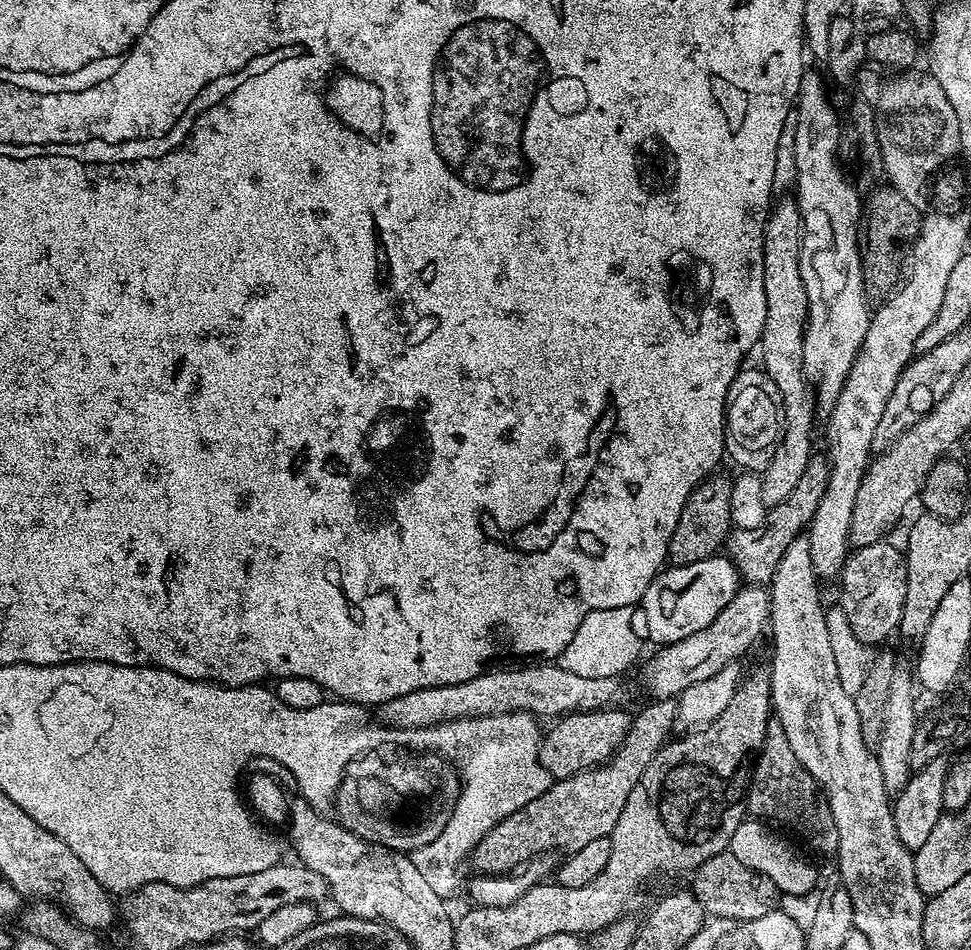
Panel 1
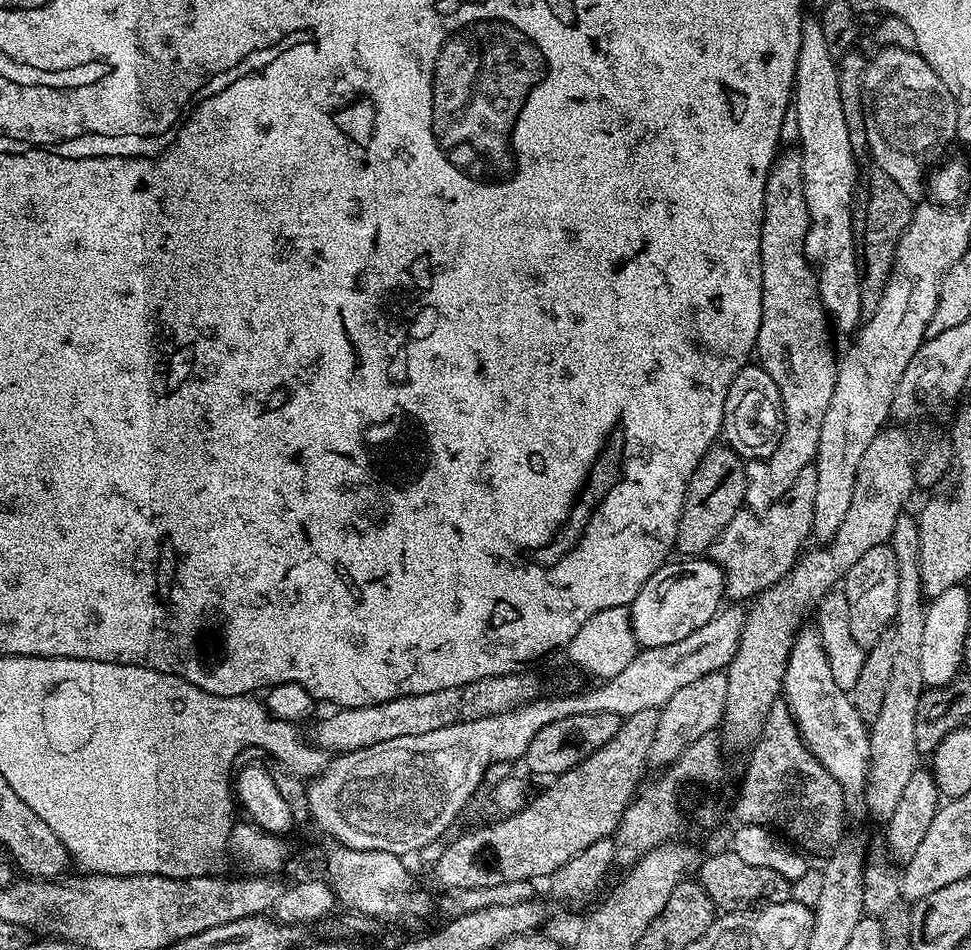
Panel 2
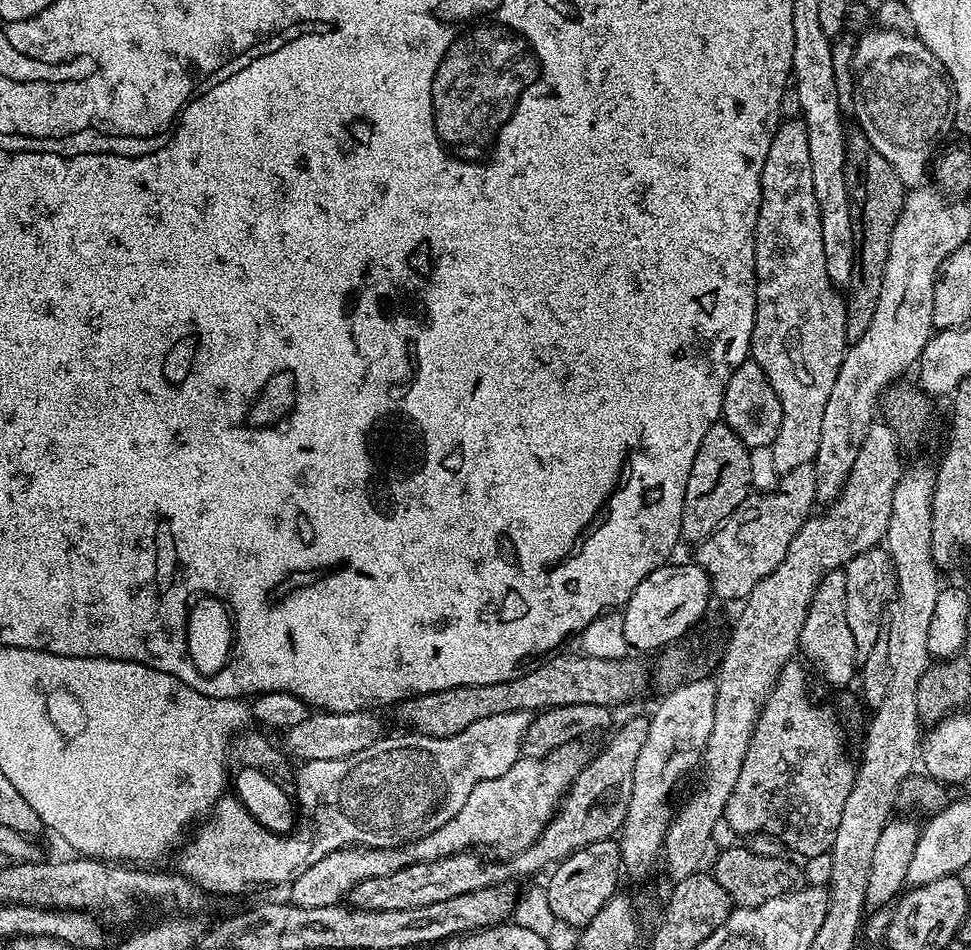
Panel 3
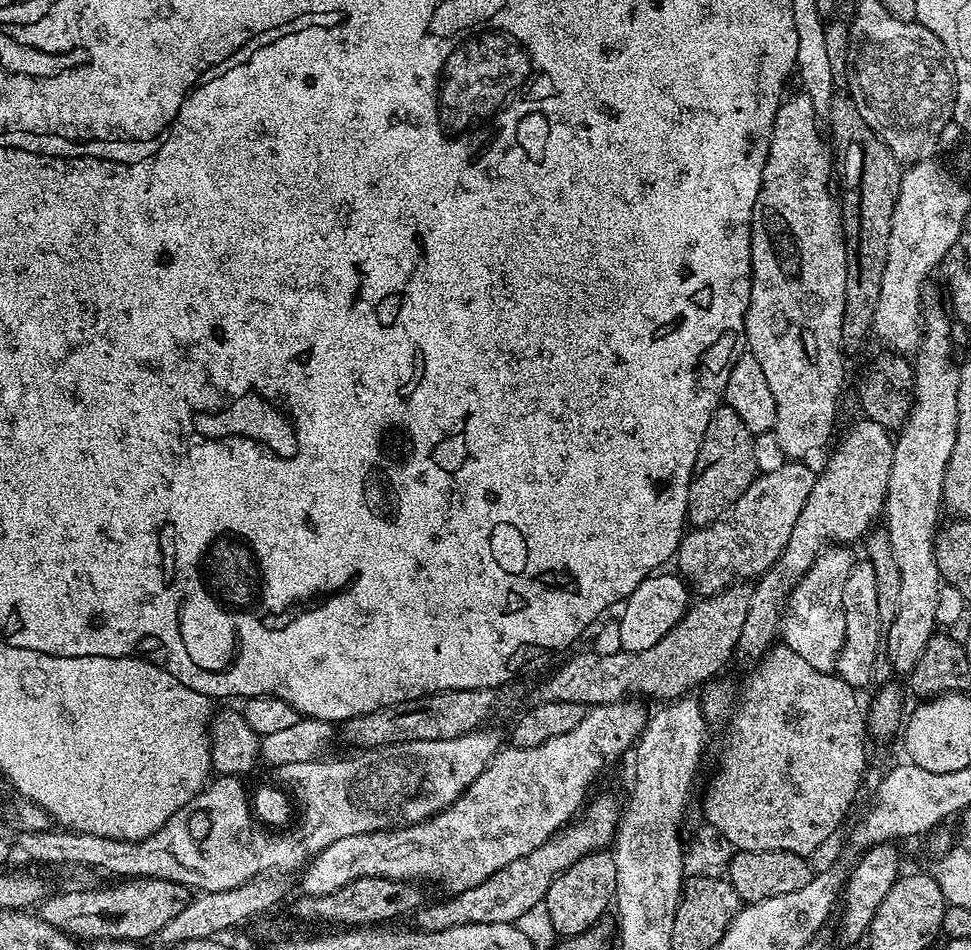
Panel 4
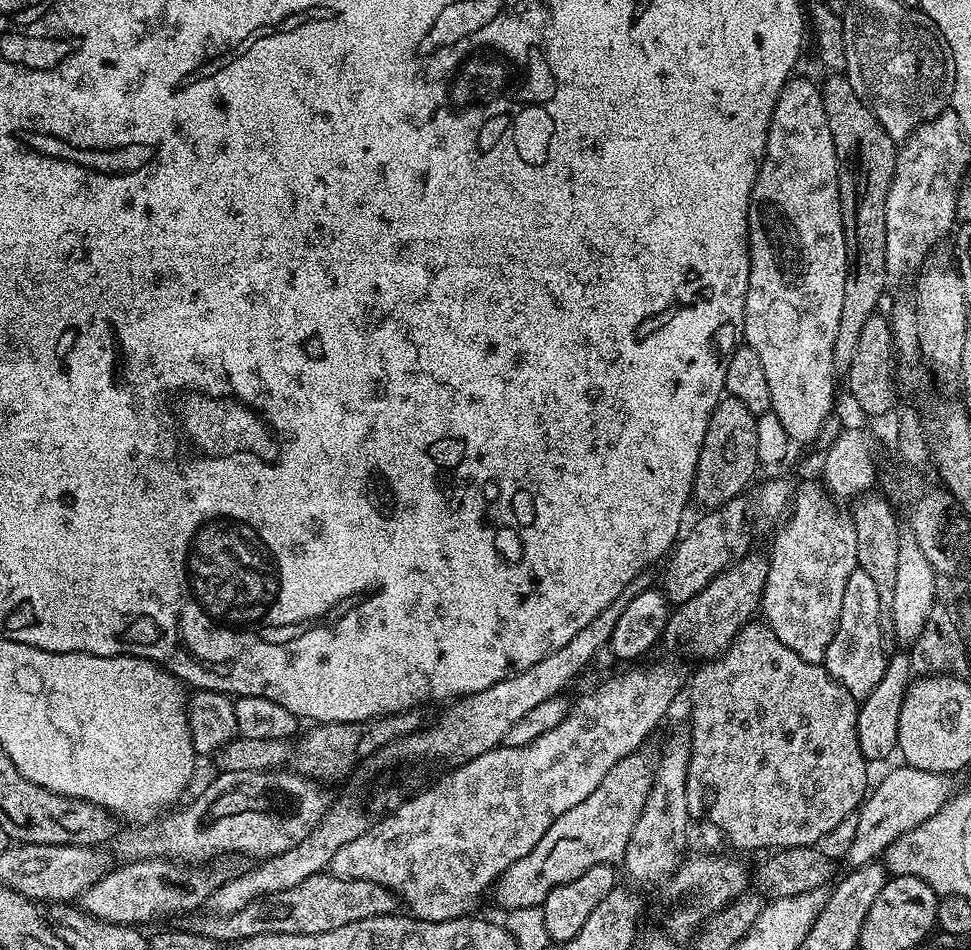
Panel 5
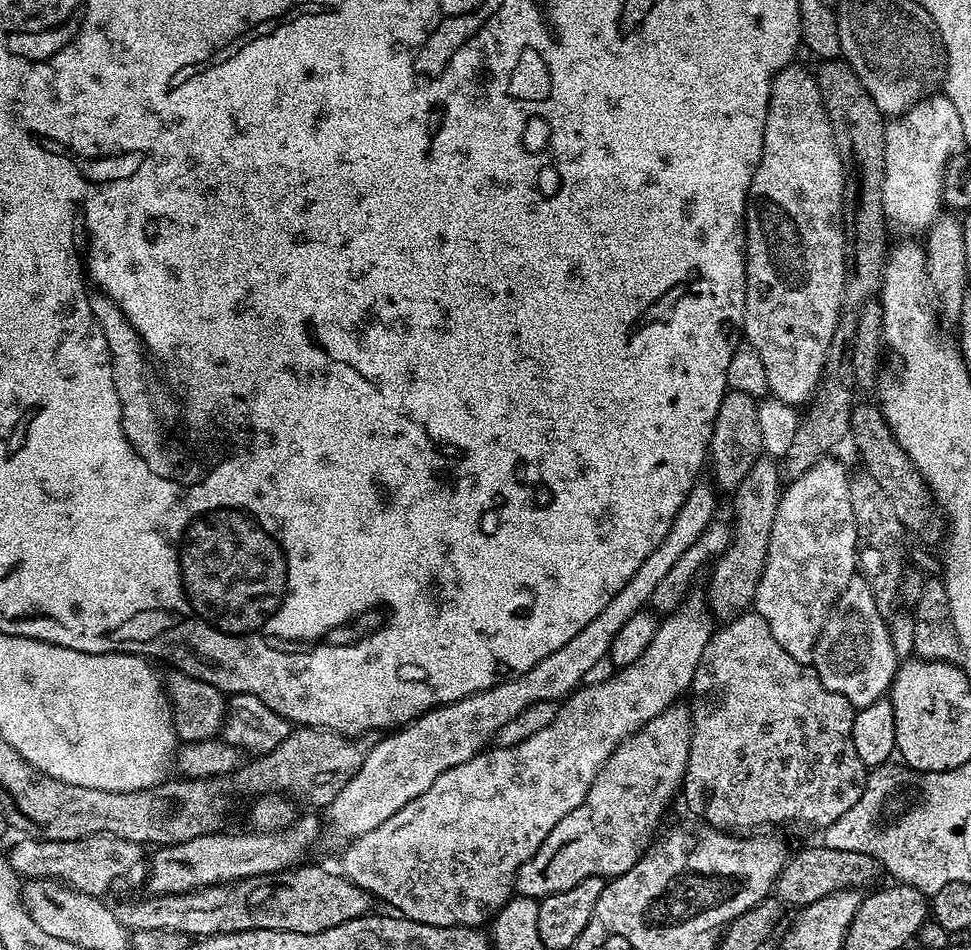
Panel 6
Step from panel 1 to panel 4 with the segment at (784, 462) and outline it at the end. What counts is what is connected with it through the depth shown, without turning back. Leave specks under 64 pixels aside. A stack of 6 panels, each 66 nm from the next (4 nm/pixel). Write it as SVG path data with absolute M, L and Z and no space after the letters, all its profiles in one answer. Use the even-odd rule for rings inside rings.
M789 95L781 103L778 114L774 118L774 130L770 134L770 150L766 154L766 166L762 170L762 186L758 190L758 198L754 202L752 215L752 289L750 290L750 306L744 319L744 339L747 351L758 358L762 371L766 374L766 382L770 382L770 394L774 394L776 407L776 441L782 446L785 457L808 458L811 452L816 452L832 436L832 427L836 424L836 407L840 404L840 391L844 388L844 355L842 347L842 318L846 306L846 246L844 245L844 226L842 223L842 208L832 197L834 192L834 156L830 151L829 141L820 133L822 120L808 96Z

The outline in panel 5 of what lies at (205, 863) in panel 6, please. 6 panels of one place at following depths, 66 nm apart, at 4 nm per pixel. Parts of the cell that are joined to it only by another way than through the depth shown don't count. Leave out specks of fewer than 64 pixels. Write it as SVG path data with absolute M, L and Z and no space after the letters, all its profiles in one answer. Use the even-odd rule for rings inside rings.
M172 858L121 863L121 868L113 867L106 871L78 897L79 907L88 915L111 924L145 926L163 916L176 916L179 912L192 912L200 907L203 909L211 895L234 875L233 869L228 869L224 862L217 863L220 864L217 868L187 868L184 864L187 863Z

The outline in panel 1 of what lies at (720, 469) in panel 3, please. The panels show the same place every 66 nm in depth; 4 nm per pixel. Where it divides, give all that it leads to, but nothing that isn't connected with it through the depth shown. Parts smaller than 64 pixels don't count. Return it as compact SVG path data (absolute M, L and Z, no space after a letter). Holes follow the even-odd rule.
M716 474L705 479L703 484L692 490L678 518L678 526L674 526L674 534L670 538L668 554L673 565L702 562L706 558L717 555L725 547L734 528L730 510L732 480L720 475Z

